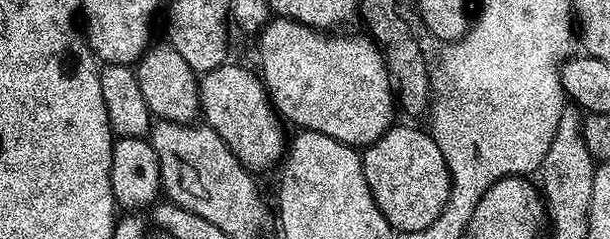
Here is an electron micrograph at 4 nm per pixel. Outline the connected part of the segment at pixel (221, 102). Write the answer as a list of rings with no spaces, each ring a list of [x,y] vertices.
[[[233,61],[205,72],[198,80],[198,105],[204,123],[220,135],[247,171],[266,171],[283,158],[288,135],[282,132],[283,120],[270,102],[265,83],[255,72],[253,75]]]

